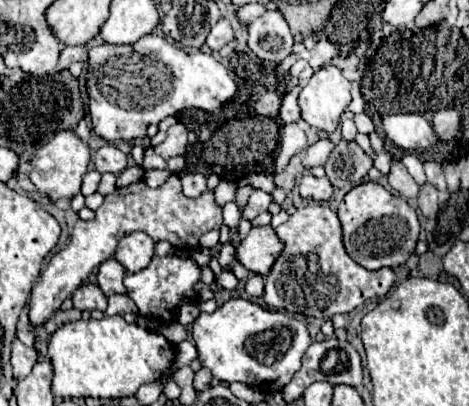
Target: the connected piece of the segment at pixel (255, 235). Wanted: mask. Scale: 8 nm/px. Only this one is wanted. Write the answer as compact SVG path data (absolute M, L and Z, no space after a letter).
M271 226L251 228L247 238L243 238L237 246L237 260L255 274L267 276L273 262L283 250L283 242L277 238Z

